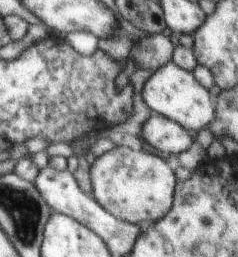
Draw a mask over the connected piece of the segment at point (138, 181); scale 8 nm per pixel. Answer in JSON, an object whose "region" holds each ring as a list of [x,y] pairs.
{"region":[[[116,146],[96,157],[90,165],[89,175],[94,200],[113,217],[132,224],[162,219],[172,207],[178,181],[176,173],[158,155],[124,146]]]}

